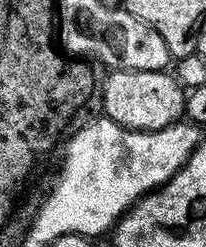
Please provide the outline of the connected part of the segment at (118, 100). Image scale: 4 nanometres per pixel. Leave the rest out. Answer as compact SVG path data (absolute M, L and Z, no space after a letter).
M121 68L109 73L109 76L105 80L103 77L102 80L103 115L107 119L118 122L124 128L133 128L139 132L153 132L177 123L185 115L186 89L171 71L155 72Z

